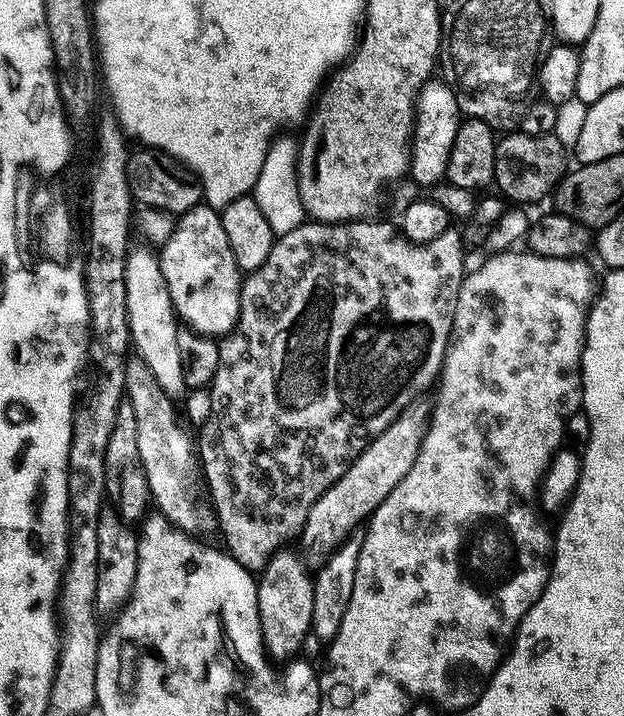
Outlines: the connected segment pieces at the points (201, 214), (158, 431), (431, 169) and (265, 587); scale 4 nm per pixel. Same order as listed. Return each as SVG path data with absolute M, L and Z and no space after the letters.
M197 206L191 208L188 212L184 213L183 216L179 217L175 221L175 228L173 233L170 234L169 240L163 244L163 247L159 249L158 255L160 257L160 269L162 270L162 278L166 278L166 286L170 290L170 298L172 299L173 309L181 321L184 320L188 324L193 324L197 333L203 334L205 337L216 336L215 338L223 338L236 327L236 319L240 313L240 286L242 283L242 273L240 268L236 265L236 259L230 248L230 238L226 236L226 230L222 226L220 221L220 212L215 208L207 206Z
M139 358L127 361L124 387L137 416L138 455L149 484L151 499L160 503L159 511L175 528L181 528L189 534L204 534L200 532L208 532L211 528L213 531L218 524L217 517L211 511L205 512L200 506L199 482L202 468L198 463L198 448L194 440L192 444L187 430L176 417L173 397L162 390L146 362Z
M440 78L425 80L416 98L416 123L412 129L410 145L410 176L420 184L439 185L444 171L448 168L448 160L454 156L454 138L458 134L458 126L462 113L452 85Z
M281 550L273 554L264 571L259 573L256 585L264 646L269 657L276 659L277 656L281 662L295 657L304 639L309 639L314 614L313 573L299 551L288 551Z

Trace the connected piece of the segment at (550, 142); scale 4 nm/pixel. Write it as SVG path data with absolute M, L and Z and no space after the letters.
M513 130L509 136L501 135L496 142L496 157L490 166L490 172L496 175L496 184L509 201L517 200L520 204L532 204L556 186L565 175L564 144L559 135L535 136L519 130Z

